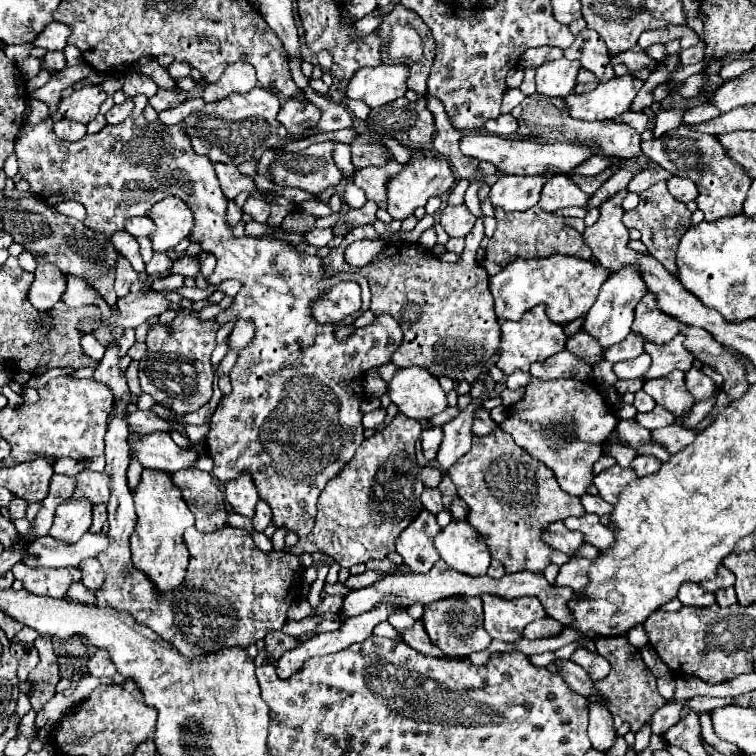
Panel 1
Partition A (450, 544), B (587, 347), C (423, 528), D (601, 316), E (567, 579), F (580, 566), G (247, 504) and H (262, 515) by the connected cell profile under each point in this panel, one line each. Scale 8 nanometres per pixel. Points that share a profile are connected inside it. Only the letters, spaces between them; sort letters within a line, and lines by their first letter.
A
B
C
D
E F
G
H

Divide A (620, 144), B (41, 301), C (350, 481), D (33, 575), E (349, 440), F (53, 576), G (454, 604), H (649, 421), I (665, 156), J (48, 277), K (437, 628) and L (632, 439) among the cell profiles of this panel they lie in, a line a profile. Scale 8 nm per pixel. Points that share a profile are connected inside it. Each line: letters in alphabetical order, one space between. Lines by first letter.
A
B J
C
D F
E
G K
H
I
L

